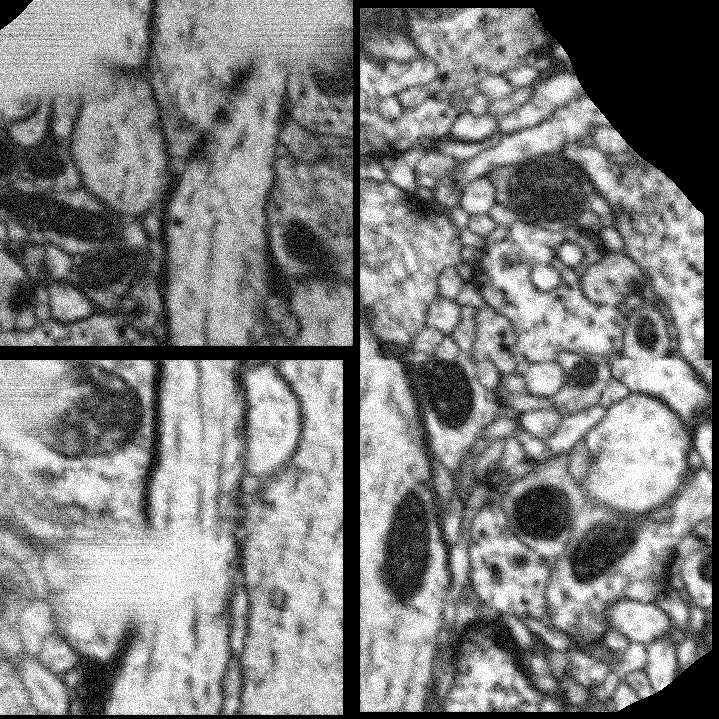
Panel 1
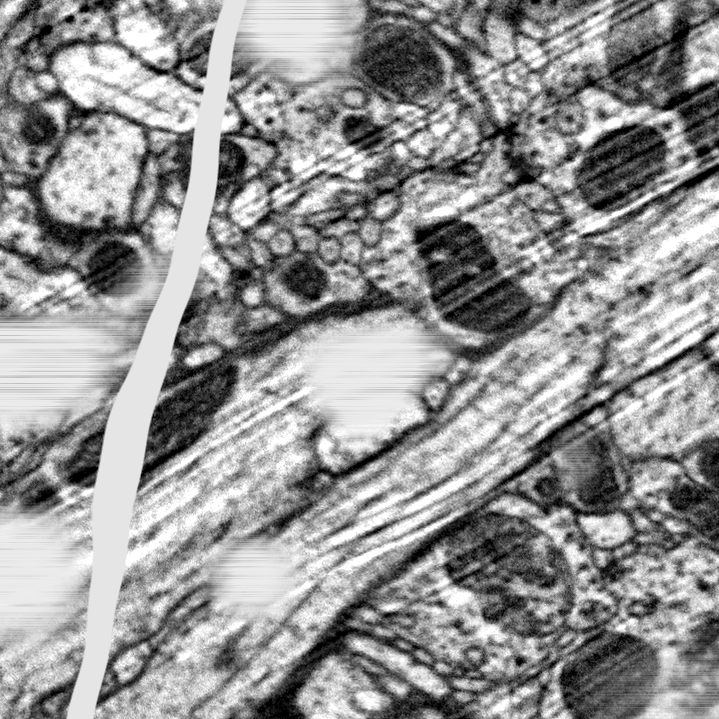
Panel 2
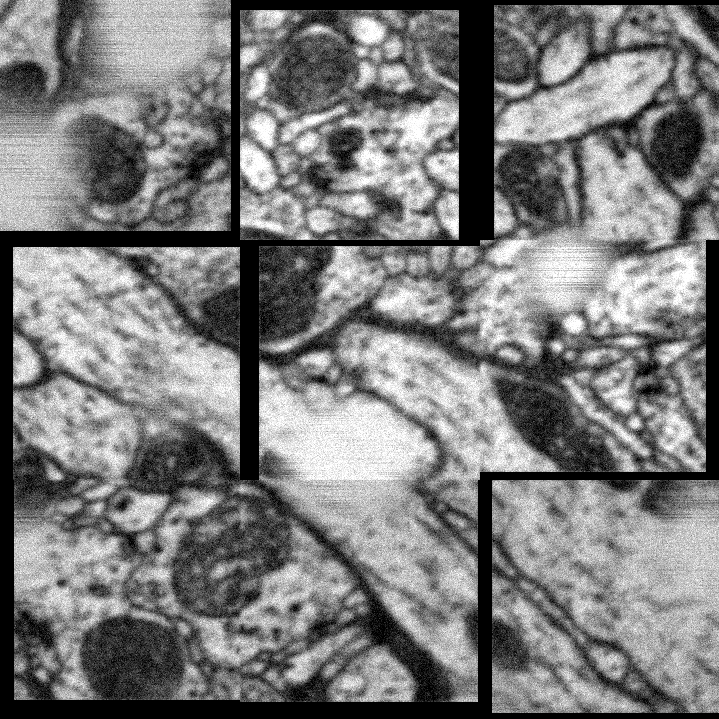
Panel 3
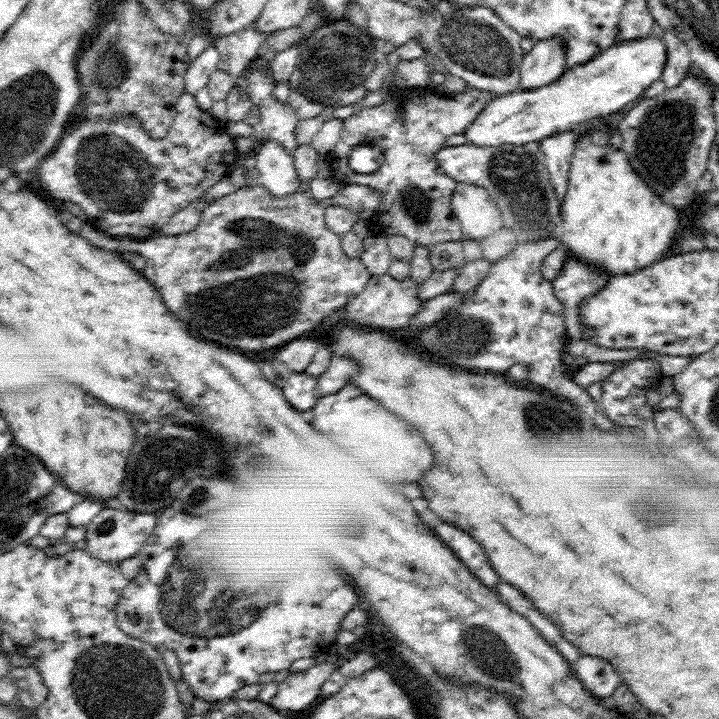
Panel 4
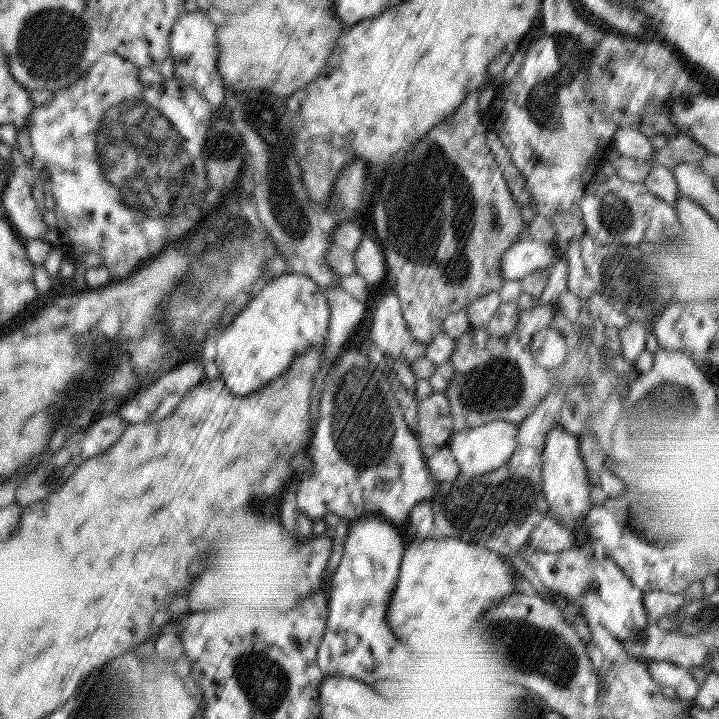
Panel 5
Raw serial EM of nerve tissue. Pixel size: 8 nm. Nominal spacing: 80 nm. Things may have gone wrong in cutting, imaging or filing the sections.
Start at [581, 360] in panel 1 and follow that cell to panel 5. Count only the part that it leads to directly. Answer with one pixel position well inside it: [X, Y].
[469, 508]

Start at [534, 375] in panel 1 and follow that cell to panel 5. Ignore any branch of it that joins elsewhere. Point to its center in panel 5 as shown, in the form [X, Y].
[483, 450]

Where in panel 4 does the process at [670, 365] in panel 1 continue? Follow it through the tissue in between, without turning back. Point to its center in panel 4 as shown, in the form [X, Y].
[616, 78]

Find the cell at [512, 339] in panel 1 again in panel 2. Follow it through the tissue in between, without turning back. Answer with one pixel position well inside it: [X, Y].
[324, 192]

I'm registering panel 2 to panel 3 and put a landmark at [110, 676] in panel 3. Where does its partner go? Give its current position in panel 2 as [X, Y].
[630, 698]

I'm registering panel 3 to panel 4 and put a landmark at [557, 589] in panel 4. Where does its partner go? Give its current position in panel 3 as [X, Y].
[569, 582]

